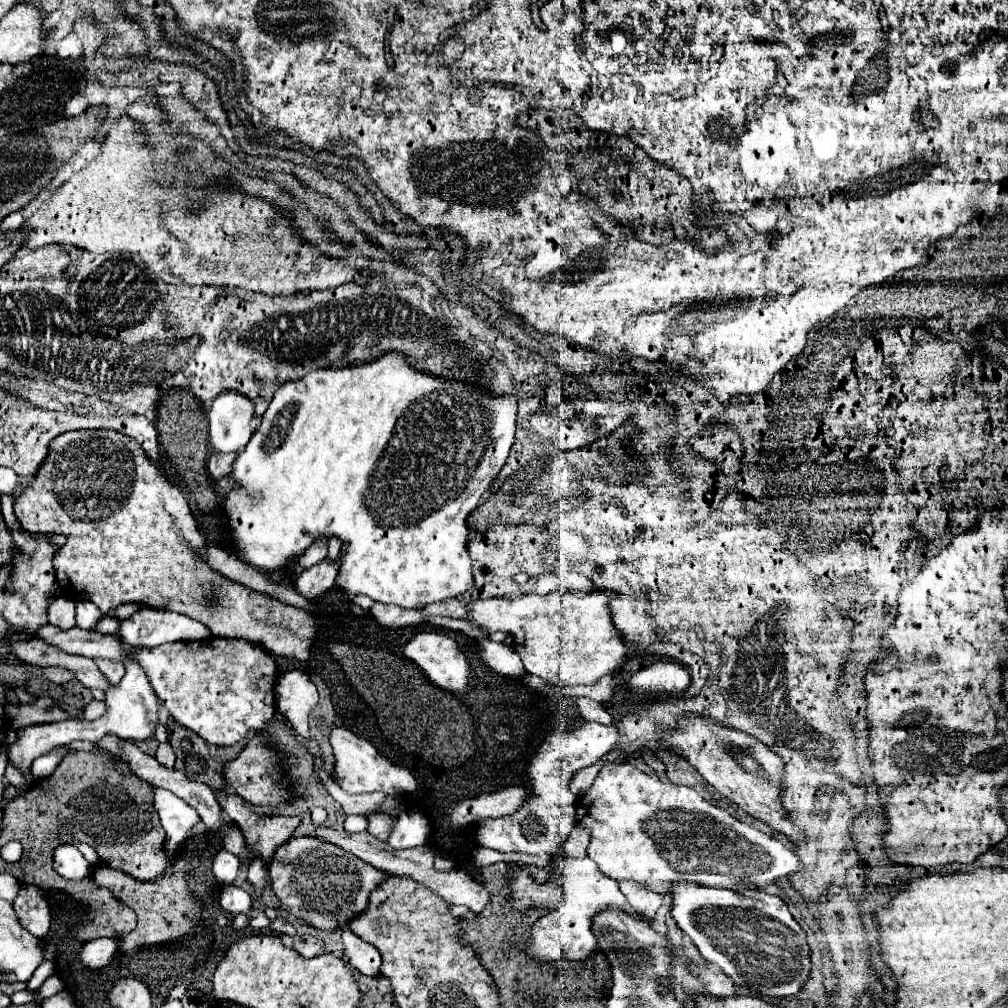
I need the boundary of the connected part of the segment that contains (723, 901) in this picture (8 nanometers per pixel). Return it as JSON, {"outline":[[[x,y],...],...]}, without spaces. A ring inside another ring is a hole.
{"outline":[[[681,881],[675,885],[671,915],[693,939],[703,959],[715,963],[737,987],[747,987],[765,997],[789,997],[797,995],[809,979],[811,949],[807,935],[779,895],[765,891],[737,893]]]}

